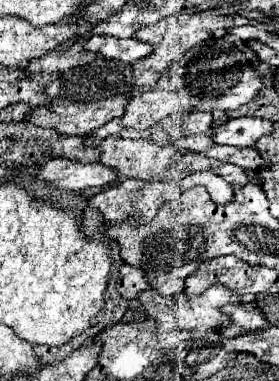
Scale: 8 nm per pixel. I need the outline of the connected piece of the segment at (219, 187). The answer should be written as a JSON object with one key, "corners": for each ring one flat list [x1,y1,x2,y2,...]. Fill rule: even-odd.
{"corners":[[210,171,194,173,194,175,190,175,188,179,184,179,184,181,182,181,182,191,190,189,190,187,194,187,194,185,204,185,204,187,208,189,208,193,212,195,214,203,226,203,228,199,232,199,232,189,230,189,230,185,228,185,222,177,218,177,218,175,210,173]]}

